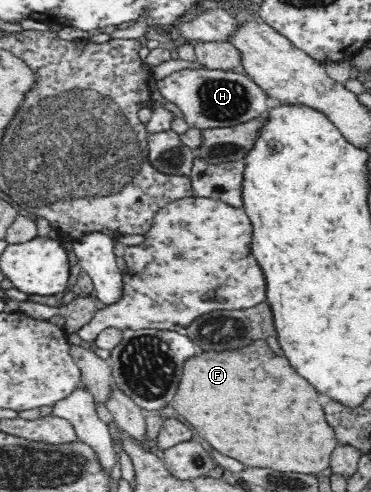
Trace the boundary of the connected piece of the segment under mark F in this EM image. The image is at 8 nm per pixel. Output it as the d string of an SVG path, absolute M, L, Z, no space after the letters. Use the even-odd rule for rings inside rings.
M256 341L248 349L224 353L202 353L183 367L184 375L176 391L172 405L196 433L213 449L250 467L268 467L282 473L318 475L330 467L330 453L339 445L335 431L326 423L322 405L318 403L318 391L306 383L288 363L278 357L264 341Z

